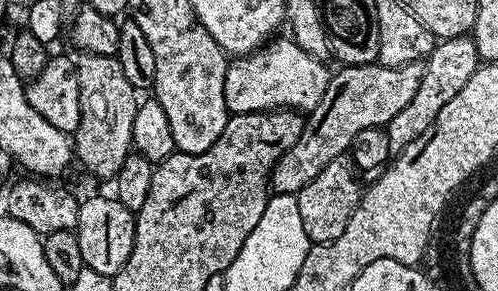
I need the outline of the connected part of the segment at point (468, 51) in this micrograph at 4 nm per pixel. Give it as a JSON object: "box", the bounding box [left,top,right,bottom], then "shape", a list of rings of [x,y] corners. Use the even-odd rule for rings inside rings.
{"box":[385,35,480,154],"shape":[[[464,35],[461,37],[445,37],[436,44],[434,51],[427,56],[421,87],[417,87],[417,95],[409,99],[409,103],[385,127],[387,131],[387,142],[392,154],[402,153],[403,148],[409,143],[413,143],[422,133],[429,131],[433,119],[469,83],[469,79],[480,67],[479,52],[475,46],[474,36]]]}

